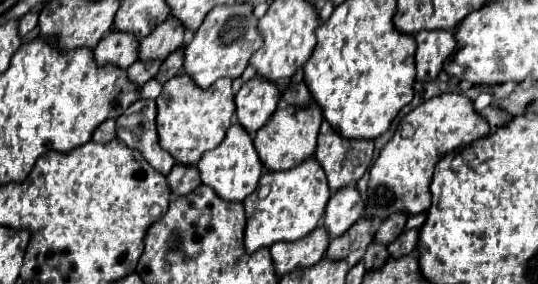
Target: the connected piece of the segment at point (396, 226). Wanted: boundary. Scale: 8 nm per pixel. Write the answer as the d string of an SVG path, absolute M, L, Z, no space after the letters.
M394 214L394 216L390 216L390 218L388 218L386 222L382 222L380 228L376 230L374 242L376 242L376 244L382 244L382 246L388 246L390 242L394 242L394 240L400 236L404 224L406 224L406 214Z

